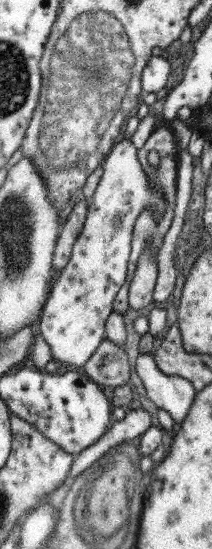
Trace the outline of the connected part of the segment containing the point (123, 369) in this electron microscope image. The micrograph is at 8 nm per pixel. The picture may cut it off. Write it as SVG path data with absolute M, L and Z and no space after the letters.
M106 335L83 367L87 377L100 387L115 388L131 382L131 363L124 347Z

